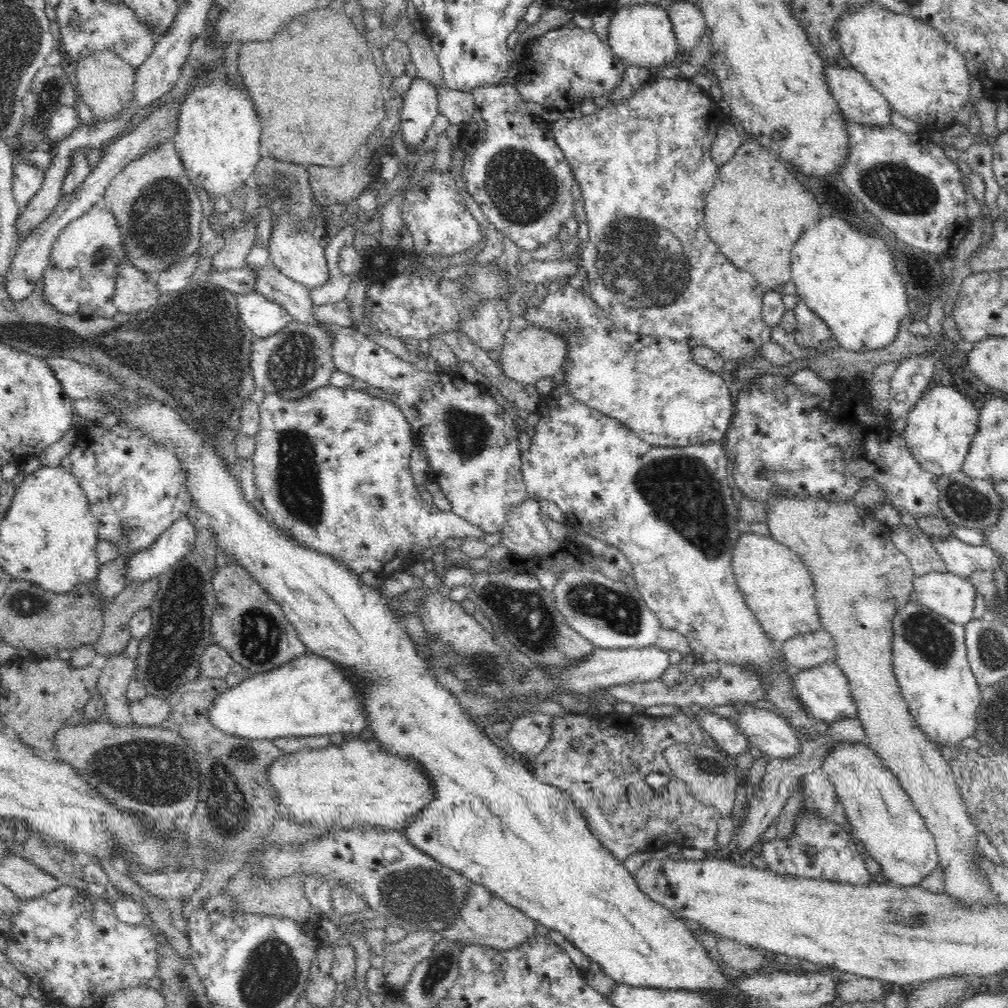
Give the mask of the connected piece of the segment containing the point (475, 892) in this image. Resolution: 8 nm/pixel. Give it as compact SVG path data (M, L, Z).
M476 883L470 884L464 908L460 908L460 914L454 919L453 924L441 934L444 939L460 941L464 945L481 944L493 949L518 948L535 932L533 918Z

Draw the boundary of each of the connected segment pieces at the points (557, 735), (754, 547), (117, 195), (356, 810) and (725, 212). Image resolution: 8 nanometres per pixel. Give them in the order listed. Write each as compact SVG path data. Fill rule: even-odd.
M614 711L610 714L598 714L598 718L590 718L588 722L588 716L574 716L574 714L566 714L566 716L556 716L553 718L552 722L552 736L550 737L550 742L544 747L544 750L535 756L535 763L531 764L534 776L536 779L543 781L545 784L550 784L564 790L568 793L576 805L579 806L582 816L587 820L588 828L592 831L592 834L598 837L598 840L604 844L604 846L622 863L628 856L634 854L638 851L655 852L658 850L663 850L668 846L668 844L677 844L678 846L684 846L686 848L698 848L698 850L708 850L709 848L715 848L716 846L716 832L718 828L718 820L723 817L720 812L716 814L704 814L708 808L704 804L700 804L700 801L694 796L688 787L687 783L679 780L674 776L674 771L670 768L666 757L664 757L664 750L670 748L672 744L701 744L702 746L714 745L706 736L702 727L695 718L692 718L688 711L680 712L674 714L670 717L652 717L646 715L639 715L637 713L632 714L619 714ZM574 740L579 740L581 745L574 746ZM650 772L662 772L662 774L670 777L669 785L662 794L656 794L650 786L646 783L646 777Z
M741 533L732 555L732 566L740 592L774 644L779 646L793 636L822 627L811 572L796 552L772 537Z
M171 142L150 147L140 158L126 165L112 180L105 191L105 207L116 217L119 228L123 232L124 247L128 251L126 256L138 270L157 276L177 260L198 252L201 246L200 225L203 211L200 196L195 189L188 179L188 173L175 149L175 144Z
M361 739L344 741L338 746L330 744L321 749L284 753L273 760L267 770L268 781L279 800L279 815L291 817L295 822L308 822L313 830L368 826L388 831L404 831L417 812L435 799L436 787L425 772L419 762L386 752L377 740Z
M745 141L734 156L719 168L712 191L706 198L706 226L709 236L740 270L748 272L766 290L783 287L791 280L791 256L794 242L802 234L804 226L814 224L820 218L820 208L806 185L797 175L790 174L783 162L755 141Z

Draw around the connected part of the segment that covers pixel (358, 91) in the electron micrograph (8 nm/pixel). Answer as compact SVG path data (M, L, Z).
M330 8L299 14L278 30L274 40L242 43L239 49L238 74L261 120L261 144L274 159L288 163L344 165L384 118L384 101L388 94L382 89L383 69L374 63L365 35L357 31L349 15L344 10Z

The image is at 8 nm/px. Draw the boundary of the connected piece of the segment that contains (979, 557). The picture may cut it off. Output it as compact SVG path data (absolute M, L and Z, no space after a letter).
M931 537L932 546L946 563L947 571L961 577L969 577L982 569L993 572L1001 565L1001 558L989 546L970 545L952 537Z

